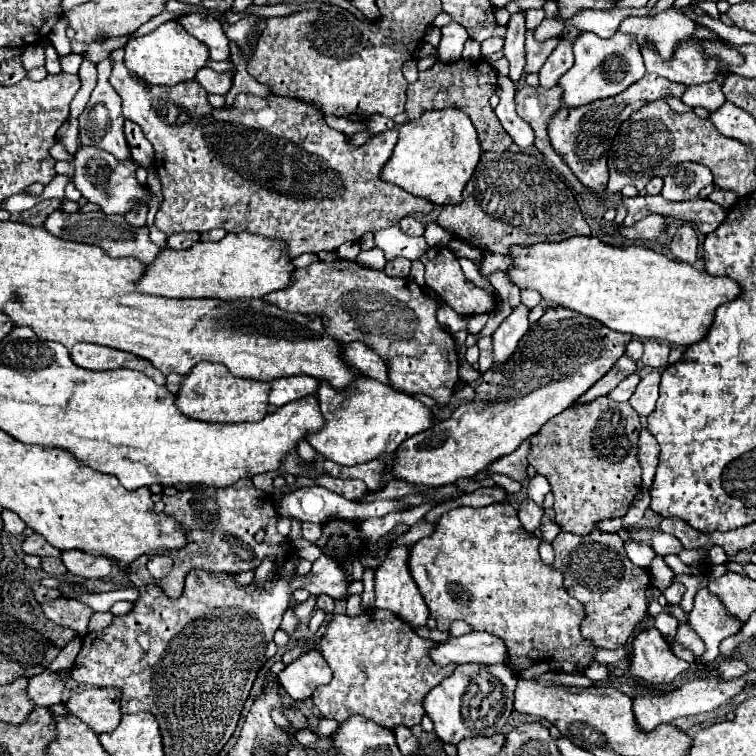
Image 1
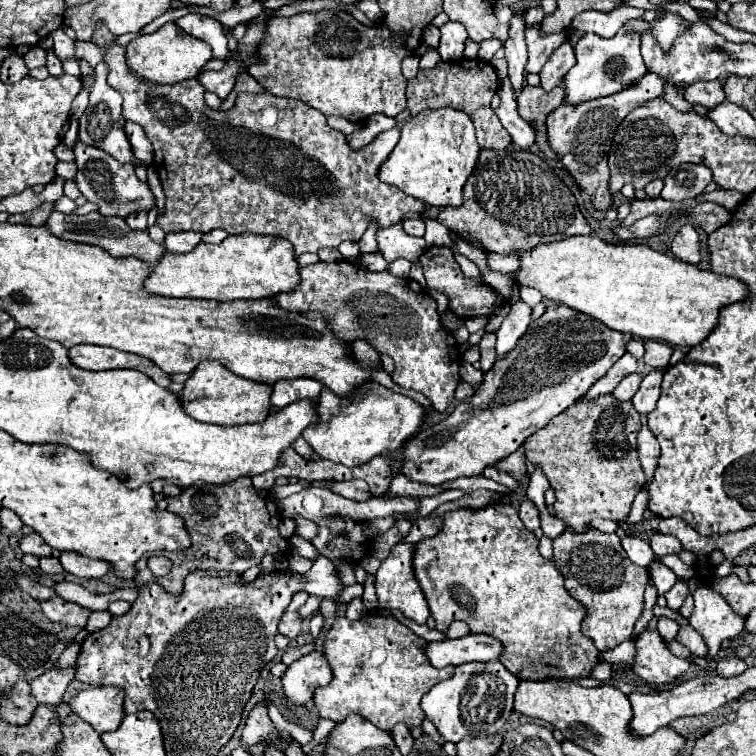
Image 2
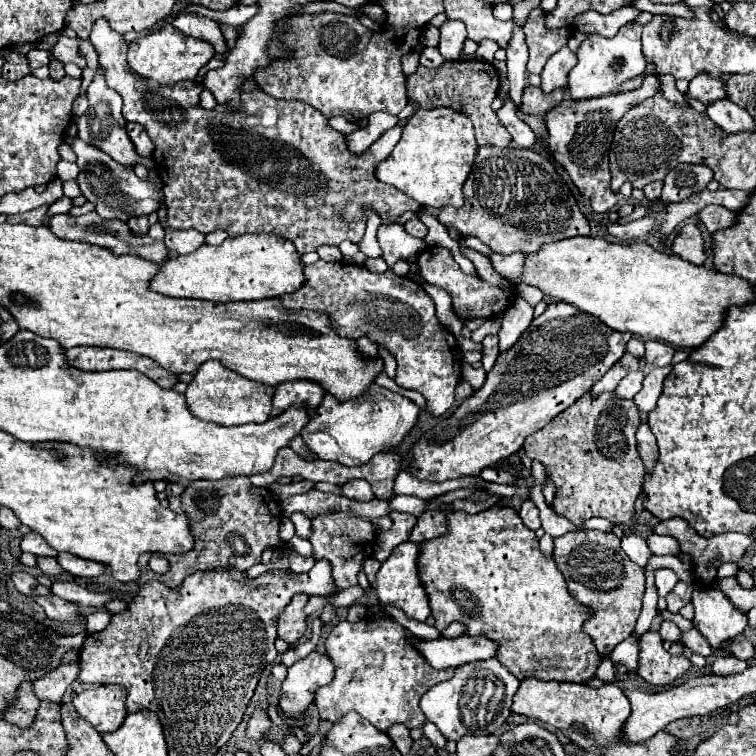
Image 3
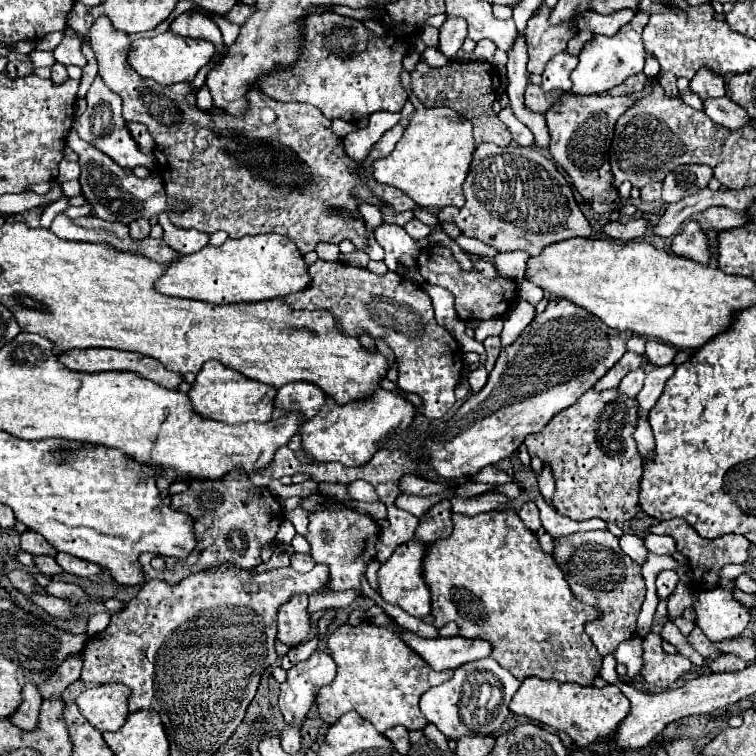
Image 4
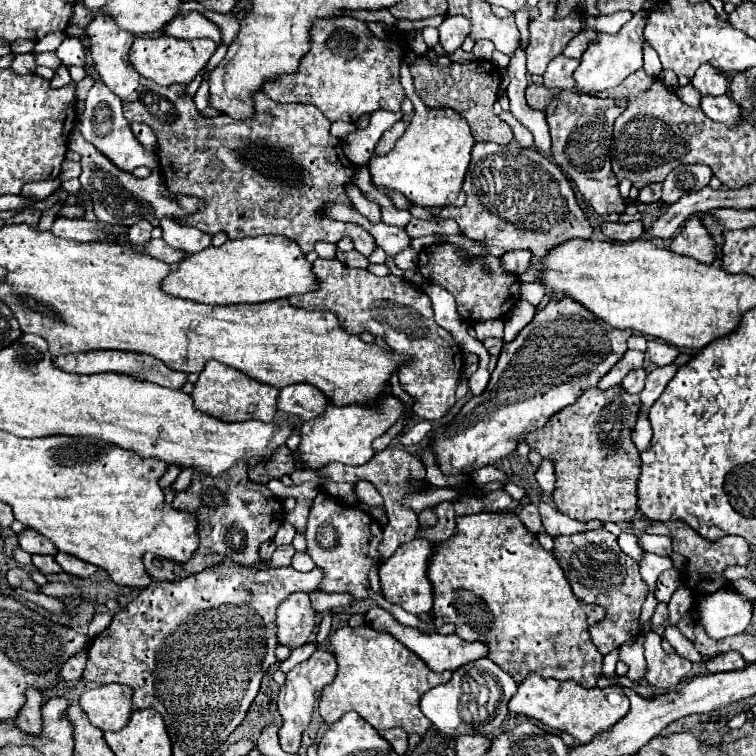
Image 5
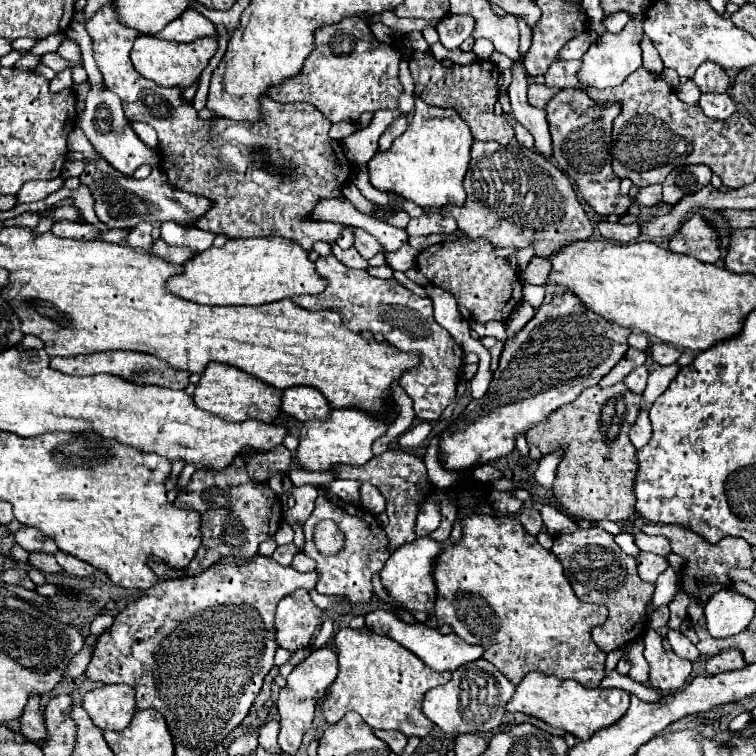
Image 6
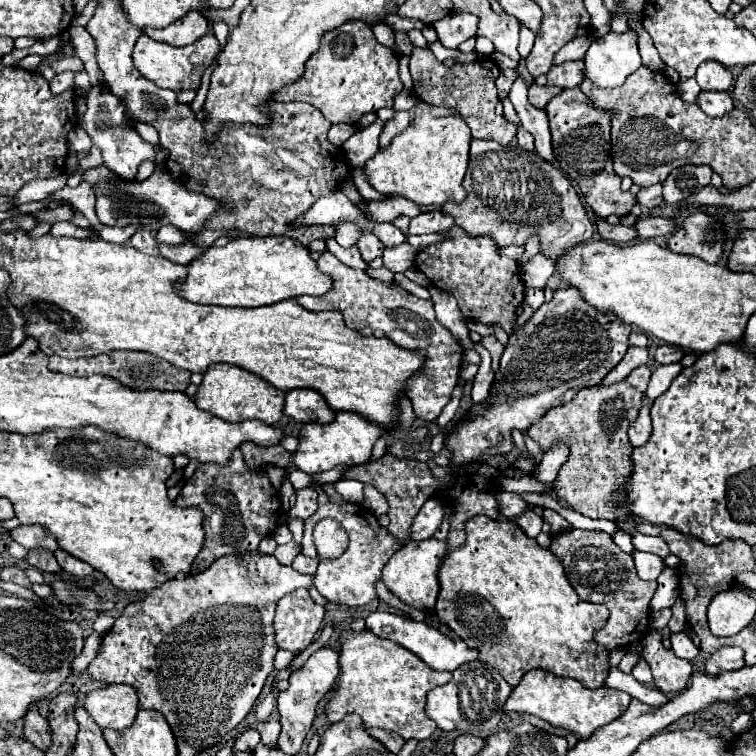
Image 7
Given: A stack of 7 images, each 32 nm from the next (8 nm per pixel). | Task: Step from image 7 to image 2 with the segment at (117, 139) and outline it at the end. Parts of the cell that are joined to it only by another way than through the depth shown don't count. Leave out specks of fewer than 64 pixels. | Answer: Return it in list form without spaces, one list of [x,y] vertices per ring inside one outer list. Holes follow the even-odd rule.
[[[100,62],[96,66],[96,76],[94,76],[94,84],[90,86],[90,104],[86,108],[86,112],[78,118],[78,138],[88,144],[88,146],[96,146],[102,148],[104,152],[108,152],[112,158],[116,158],[118,162],[134,162],[134,152],[132,146],[126,138],[124,132],[124,118],[122,118],[122,96],[108,86],[106,82],[108,76],[108,68],[104,68],[104,64]]]

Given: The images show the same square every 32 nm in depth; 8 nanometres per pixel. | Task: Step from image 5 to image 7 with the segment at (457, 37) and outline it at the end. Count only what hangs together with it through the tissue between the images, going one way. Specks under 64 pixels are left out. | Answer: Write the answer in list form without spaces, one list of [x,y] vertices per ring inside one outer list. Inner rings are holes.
[[[454,12],[454,14],[448,14],[442,20],[434,22],[432,26],[434,26],[442,46],[458,48],[464,40],[476,36],[478,20],[472,14],[456,14]]]

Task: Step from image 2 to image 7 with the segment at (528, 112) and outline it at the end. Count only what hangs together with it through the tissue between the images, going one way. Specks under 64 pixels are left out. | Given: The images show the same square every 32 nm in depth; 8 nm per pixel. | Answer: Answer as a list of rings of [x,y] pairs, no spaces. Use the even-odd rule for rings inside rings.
[[[532,84],[530,90],[528,90],[528,100],[536,108],[544,108],[558,92],[560,92],[560,88],[556,88],[556,86],[538,86],[538,84]]]

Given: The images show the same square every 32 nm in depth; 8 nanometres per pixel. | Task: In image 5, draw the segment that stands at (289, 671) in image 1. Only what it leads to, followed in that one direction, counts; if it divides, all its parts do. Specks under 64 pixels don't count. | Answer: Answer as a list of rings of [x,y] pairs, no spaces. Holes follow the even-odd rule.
[[[316,650],[306,662],[298,664],[296,668],[292,668],[286,676],[286,684],[280,688],[278,694],[278,712],[282,716],[282,726],[278,732],[280,738],[280,746],[284,752],[298,752],[300,748],[300,740],[302,740],[302,732],[308,728],[312,712],[314,712],[314,704],[320,700],[322,696],[322,688],[328,686],[332,680],[336,678],[336,658],[330,650]]]

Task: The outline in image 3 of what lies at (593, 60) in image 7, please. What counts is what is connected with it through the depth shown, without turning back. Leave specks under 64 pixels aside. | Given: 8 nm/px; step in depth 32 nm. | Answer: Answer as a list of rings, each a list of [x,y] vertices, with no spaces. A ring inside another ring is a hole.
[[[640,12],[634,18],[634,22],[620,28],[620,32],[614,38],[604,38],[604,36],[598,36],[598,34],[588,36],[582,42],[582,46],[578,48],[578,64],[570,70],[570,76],[568,76],[570,98],[580,100],[580,98],[604,96],[604,94],[614,92],[622,82],[644,74],[646,60],[644,60],[644,54],[642,54],[640,34],[642,34],[642,26],[650,20],[652,20],[650,12]]]

